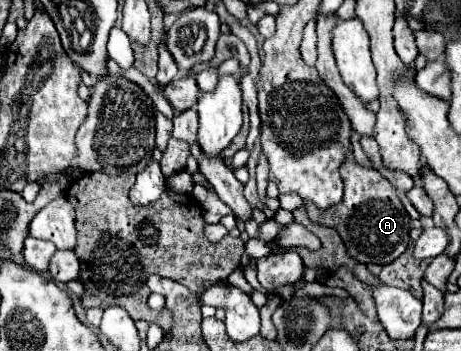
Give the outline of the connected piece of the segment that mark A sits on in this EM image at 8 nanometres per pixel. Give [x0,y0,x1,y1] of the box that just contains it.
[304,153,411,265]

